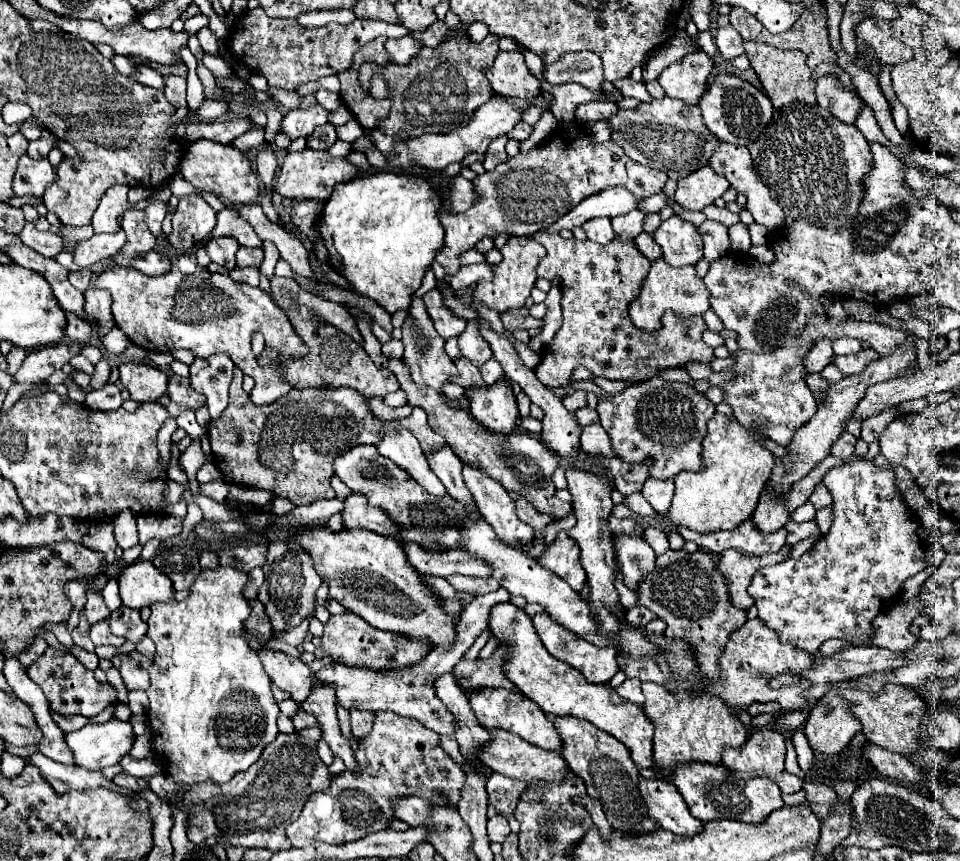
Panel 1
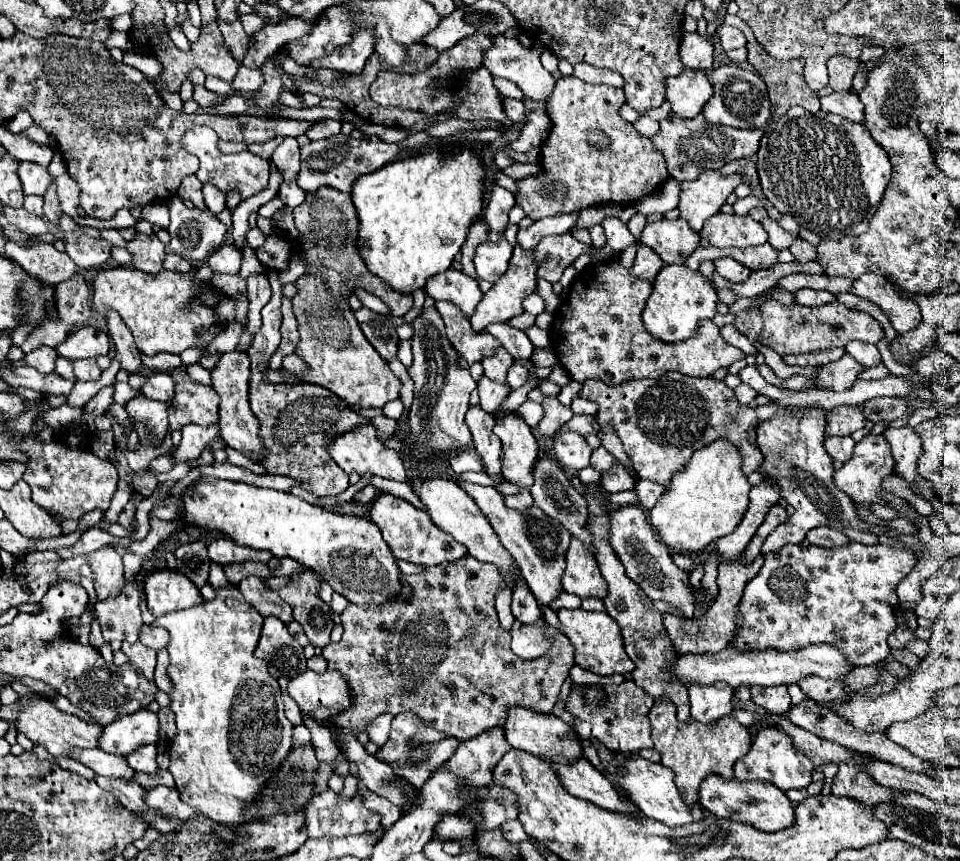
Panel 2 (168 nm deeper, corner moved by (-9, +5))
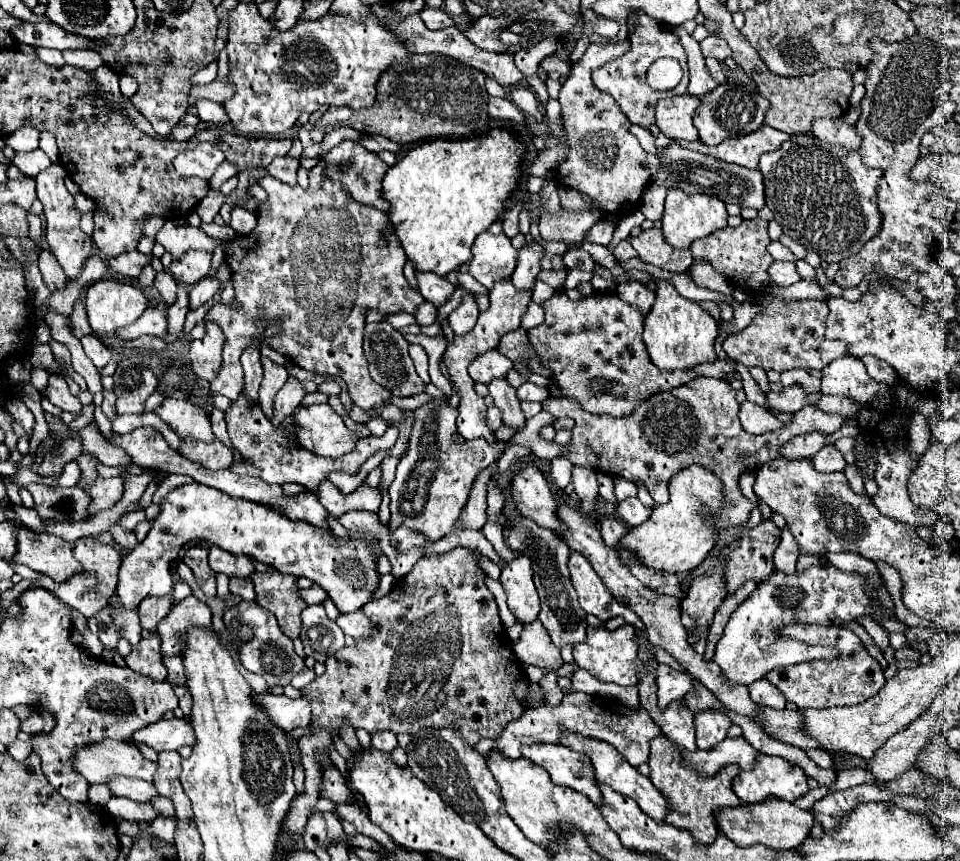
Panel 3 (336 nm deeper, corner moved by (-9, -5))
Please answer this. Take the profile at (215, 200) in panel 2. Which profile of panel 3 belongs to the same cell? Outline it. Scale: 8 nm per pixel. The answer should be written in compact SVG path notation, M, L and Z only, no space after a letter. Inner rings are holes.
M233 207L231 211L231 227L239 233L239 235L247 235L255 229L255 223L257 223L257 217L243 209L243 207Z

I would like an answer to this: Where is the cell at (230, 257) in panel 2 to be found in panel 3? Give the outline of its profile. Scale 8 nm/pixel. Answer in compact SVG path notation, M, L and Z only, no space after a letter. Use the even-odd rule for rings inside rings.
M209 275L209 277L205 277L203 281L199 281L197 285L193 285L193 287L189 289L189 311L197 309L197 307L201 307L205 301L209 301L209 299L215 295L217 287L219 287L219 281L217 281L215 275Z

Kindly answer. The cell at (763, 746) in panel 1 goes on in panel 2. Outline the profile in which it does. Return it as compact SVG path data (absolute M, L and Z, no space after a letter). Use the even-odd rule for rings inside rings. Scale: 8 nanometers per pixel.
M777 725L763 727L757 733L757 737L753 739L749 753L745 757L737 759L737 763L735 763L735 777L737 779L741 779L741 781L743 779L771 781L781 791L805 789L811 783L811 773L813 773L813 763L809 763L809 759L805 759L805 755L801 755L801 751L797 751L793 747L793 741L785 735L785 731L779 731Z

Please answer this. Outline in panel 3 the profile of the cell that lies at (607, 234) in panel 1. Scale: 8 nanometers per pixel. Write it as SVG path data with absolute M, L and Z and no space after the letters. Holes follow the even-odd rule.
M621 241L621 243L615 247L613 255L615 255L617 261L629 261L629 259L637 257L637 251L635 251L627 241Z

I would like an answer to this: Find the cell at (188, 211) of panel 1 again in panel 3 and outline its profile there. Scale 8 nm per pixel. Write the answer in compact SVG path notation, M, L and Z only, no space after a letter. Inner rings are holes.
M189 251L181 261L173 261L171 273L183 285L195 285L203 277L209 275L211 267L211 253L205 251Z

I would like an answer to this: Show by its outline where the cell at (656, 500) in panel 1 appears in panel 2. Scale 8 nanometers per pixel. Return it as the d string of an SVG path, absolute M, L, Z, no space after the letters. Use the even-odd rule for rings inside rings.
M639 479L639 481L635 483L635 491L637 491L637 495L639 495L639 505L649 511L653 505L657 505L657 501L661 499L661 495L665 495L667 487L661 485L661 483L653 483L653 481Z

